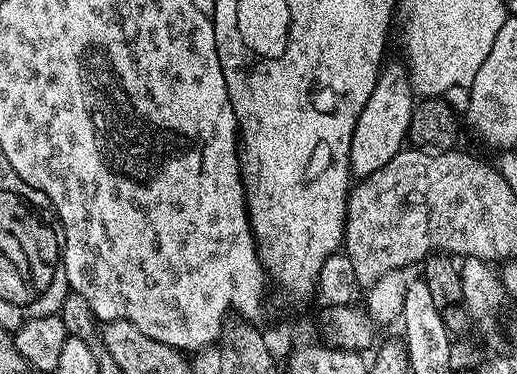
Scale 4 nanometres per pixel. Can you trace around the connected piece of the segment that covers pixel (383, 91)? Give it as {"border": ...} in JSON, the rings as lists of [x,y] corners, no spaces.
{"border":[[[387,60],[382,66],[375,89],[355,124],[350,145],[350,171],[355,178],[368,177],[381,170],[405,146],[410,119],[416,106],[407,64]]]}

